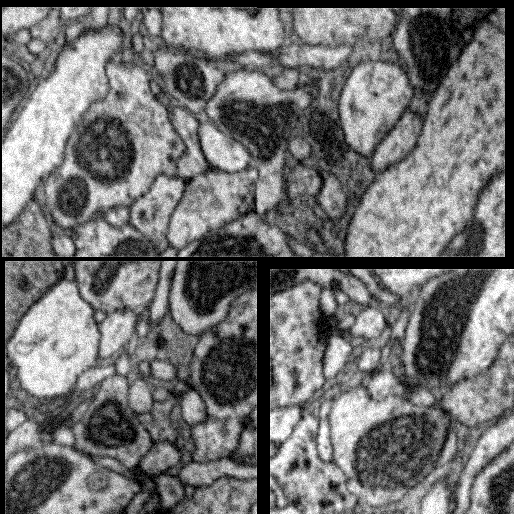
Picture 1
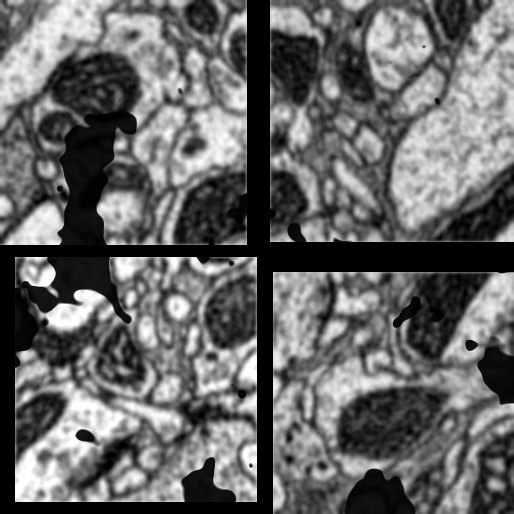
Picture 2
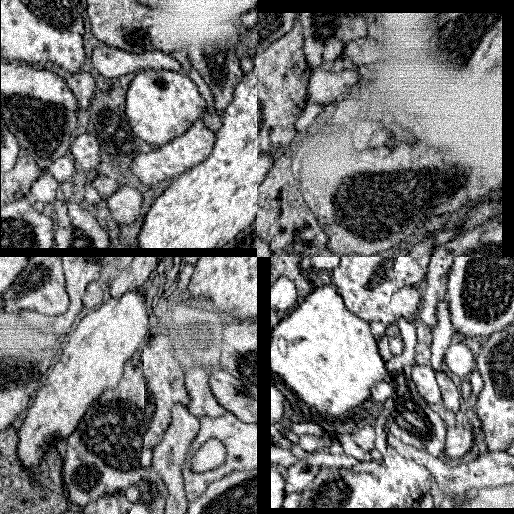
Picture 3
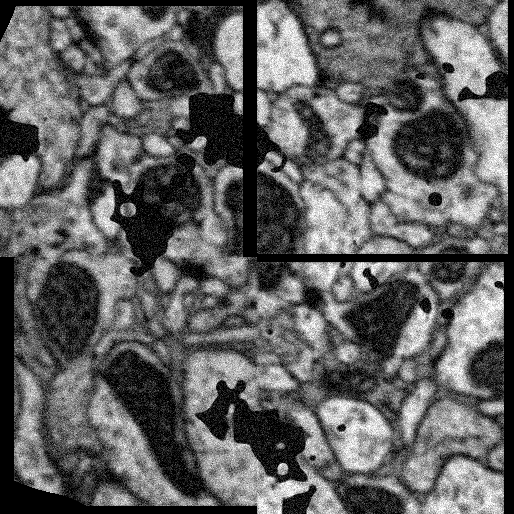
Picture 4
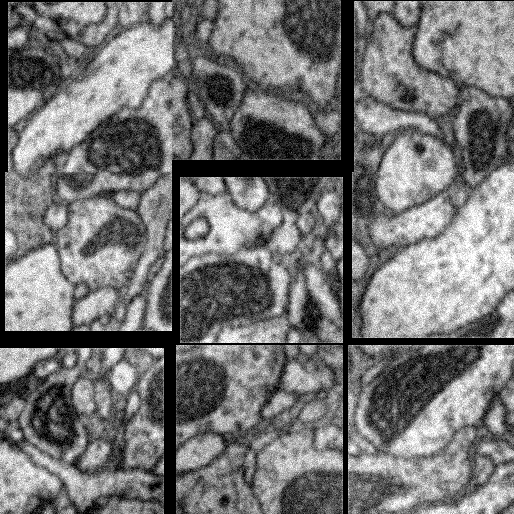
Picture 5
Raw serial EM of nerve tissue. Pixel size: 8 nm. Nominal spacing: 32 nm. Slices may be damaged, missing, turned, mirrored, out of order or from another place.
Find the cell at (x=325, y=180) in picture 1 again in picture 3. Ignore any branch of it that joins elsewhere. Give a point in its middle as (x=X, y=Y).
(x=126, y=202)

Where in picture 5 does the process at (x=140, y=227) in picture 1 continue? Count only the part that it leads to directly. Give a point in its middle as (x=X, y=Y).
(x=156, y=205)

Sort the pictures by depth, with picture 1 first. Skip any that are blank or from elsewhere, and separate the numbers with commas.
1, 4, 2, 5, 3

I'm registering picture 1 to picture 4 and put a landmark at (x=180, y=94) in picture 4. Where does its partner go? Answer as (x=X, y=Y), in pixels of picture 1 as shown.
(x=129, y=408)

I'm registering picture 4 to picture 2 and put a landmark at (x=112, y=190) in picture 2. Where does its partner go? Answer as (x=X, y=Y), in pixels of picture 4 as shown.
(x=309, y=132)

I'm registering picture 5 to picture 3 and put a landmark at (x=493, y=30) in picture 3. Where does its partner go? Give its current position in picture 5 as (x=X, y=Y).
(x=462, y=375)

